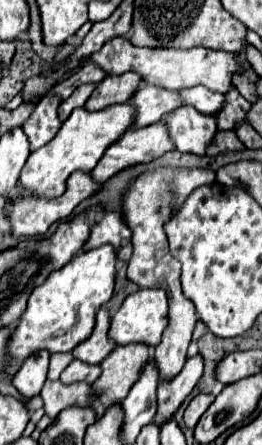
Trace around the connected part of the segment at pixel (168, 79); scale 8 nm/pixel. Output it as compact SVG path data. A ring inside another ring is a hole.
M117 37L105 43L97 55L89 55L81 67L87 62L97 63L105 73L109 75L121 75L127 71L135 71L141 75L141 83L145 85L157 85L167 89L183 89L193 85L203 85L211 91L229 91L231 87L231 73L239 71L239 65L235 61L235 53L225 51L205 51L201 47L195 49L167 49L167 47L135 47L127 37Z

